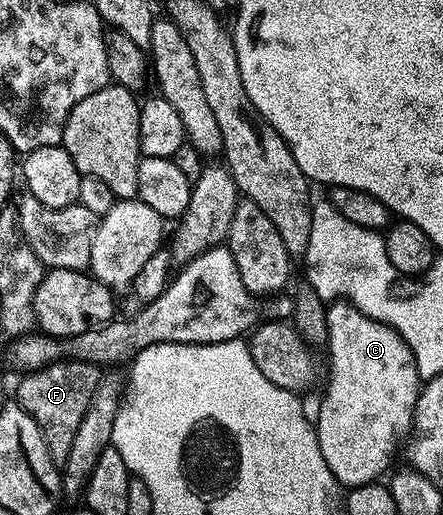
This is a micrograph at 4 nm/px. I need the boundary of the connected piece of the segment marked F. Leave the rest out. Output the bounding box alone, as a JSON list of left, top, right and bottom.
[17,362,100,463]

